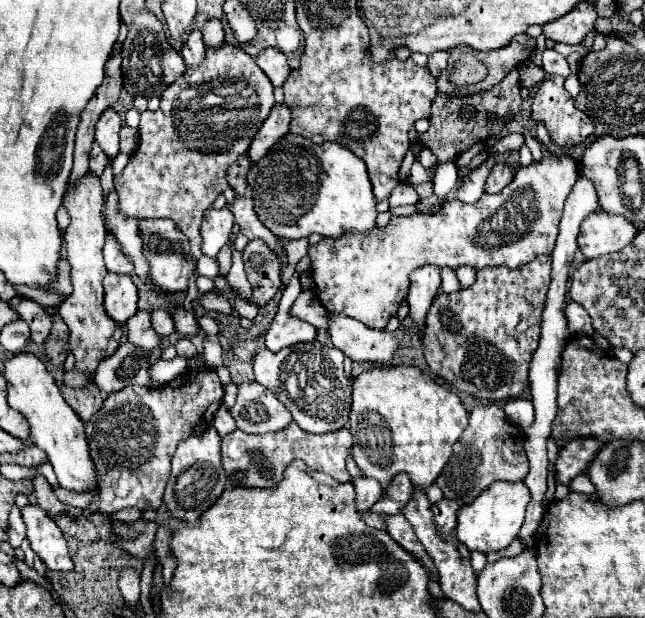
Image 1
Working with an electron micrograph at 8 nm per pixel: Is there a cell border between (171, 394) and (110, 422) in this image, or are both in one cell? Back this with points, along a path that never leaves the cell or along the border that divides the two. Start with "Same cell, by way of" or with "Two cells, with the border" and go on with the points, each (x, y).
Same cell, by way of (157, 423)

